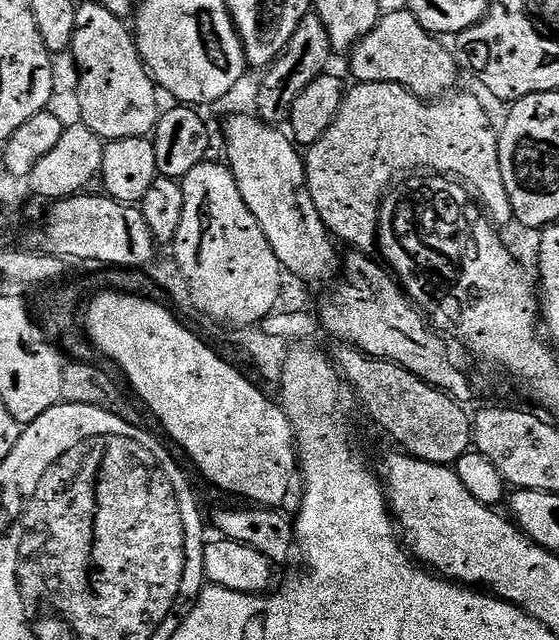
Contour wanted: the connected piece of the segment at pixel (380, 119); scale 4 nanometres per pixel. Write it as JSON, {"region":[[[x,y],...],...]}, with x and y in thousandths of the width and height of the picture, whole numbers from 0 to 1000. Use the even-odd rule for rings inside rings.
{"region":[[[642,128],[621,139],[601,188],[587,206],[580,206],[580,213],[572,213],[572,219],[565,219],[565,225],[544,241],[547,286],[558,319],[565,319],[572,344],[606,380],[621,378],[626,388],[640,394],[671,389],[676,330],[683,327],[683,311],[707,289],[705,277],[725,266],[778,266],[784,275],[821,272],[830,283],[843,284],[855,295],[853,308],[886,355],[900,356],[919,347],[916,313],[909,313],[909,294],[902,294],[902,275],[894,269],[891,203],[877,198],[877,184],[852,148],[819,145],[805,144],[764,158],[760,153],[746,153],[716,131],[692,128]]]}

